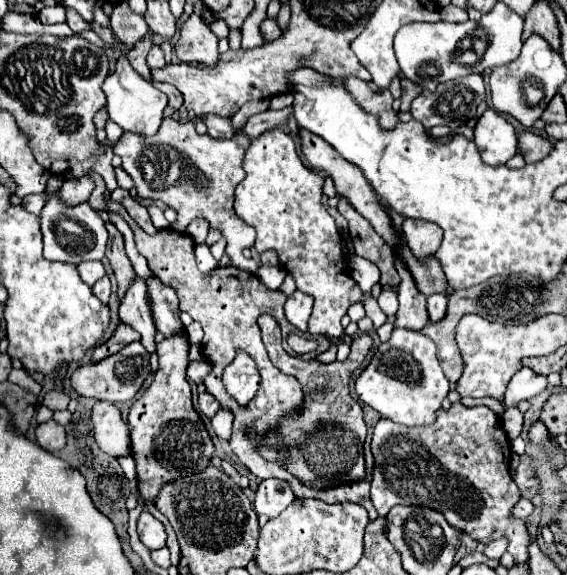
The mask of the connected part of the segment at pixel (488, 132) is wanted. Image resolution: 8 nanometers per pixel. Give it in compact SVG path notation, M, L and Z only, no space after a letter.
M486 109L478 117L474 127L474 141L482 161L490 167L506 165L506 161L510 161L518 151L514 127L494 109Z

